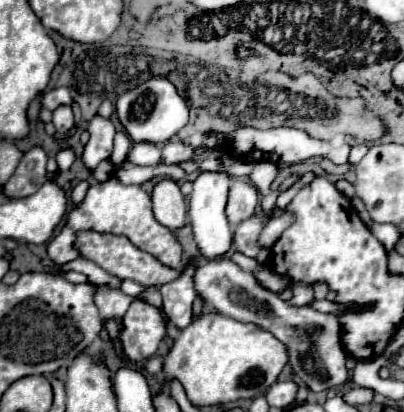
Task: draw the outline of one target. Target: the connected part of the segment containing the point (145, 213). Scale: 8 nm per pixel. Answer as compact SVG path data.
M114 176L102 184L90 186L84 202L78 208L70 210L66 224L62 226L59 235L48 243L47 254L54 264L68 264L78 258L74 242L76 242L76 233L82 230L126 236L136 248L156 256L164 266L174 270L182 268L182 246L176 234L154 218L148 194L140 186L124 186Z

